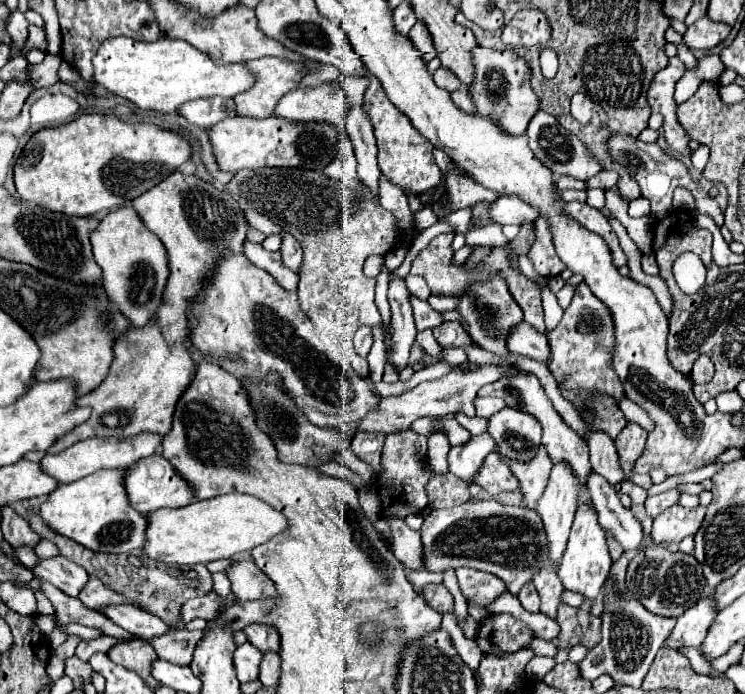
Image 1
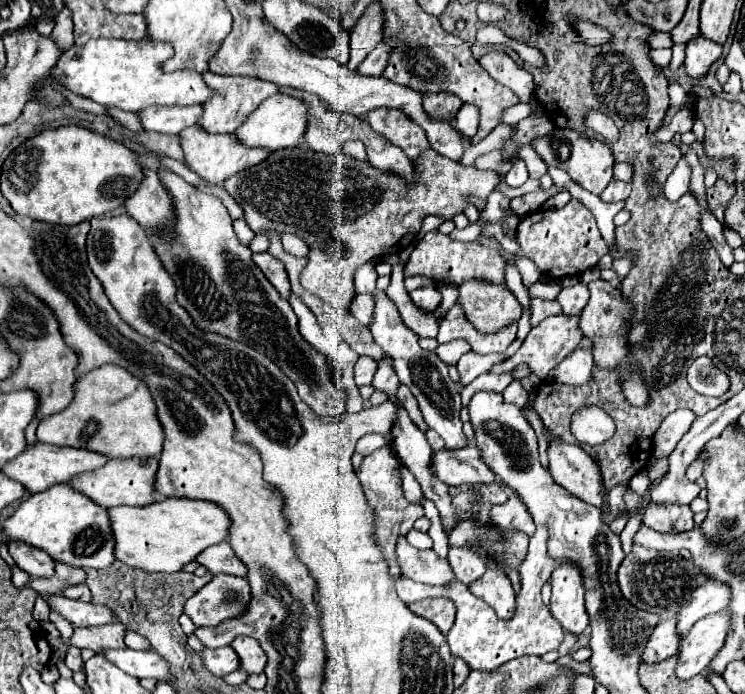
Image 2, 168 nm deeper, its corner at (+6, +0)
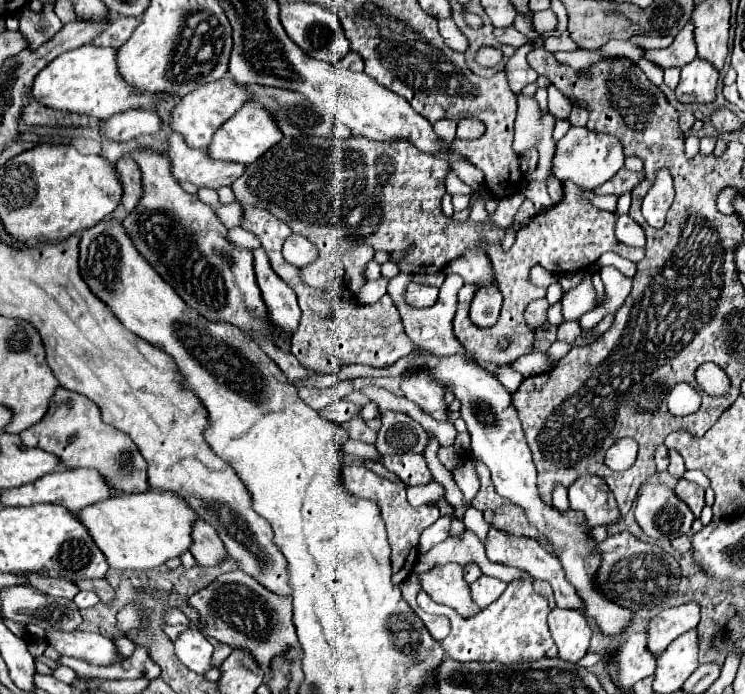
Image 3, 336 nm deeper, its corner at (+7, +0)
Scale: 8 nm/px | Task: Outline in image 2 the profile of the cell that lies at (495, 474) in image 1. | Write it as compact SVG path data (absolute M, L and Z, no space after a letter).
M469 445L467 449L457 449L455 453L441 449L435 453L435 475L447 485L491 485L497 475L485 465L479 449Z

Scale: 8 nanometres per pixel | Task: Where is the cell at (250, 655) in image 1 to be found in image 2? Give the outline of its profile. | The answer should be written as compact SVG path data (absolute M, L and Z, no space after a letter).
M229 645L219 647L219 649L205 649L199 655L201 655L205 667L217 677L225 677L239 669L239 657L235 655L235 651Z

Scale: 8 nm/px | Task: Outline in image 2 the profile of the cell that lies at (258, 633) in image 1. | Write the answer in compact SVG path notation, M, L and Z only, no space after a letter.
M239 635L233 639L231 647L235 649L235 653L241 659L241 669L247 673L261 673L265 669L267 663L267 655L263 653L259 641L253 641L251 637Z

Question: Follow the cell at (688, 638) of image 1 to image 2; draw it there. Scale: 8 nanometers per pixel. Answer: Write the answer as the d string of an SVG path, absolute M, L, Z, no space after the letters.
M677 617L663 619L651 633L647 647L643 649L641 661L657 663L657 661L663 661L663 659L675 655L679 649L679 641L681 641L681 635L677 633Z

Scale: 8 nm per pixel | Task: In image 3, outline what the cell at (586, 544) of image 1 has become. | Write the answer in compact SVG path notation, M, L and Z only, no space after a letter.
M552 609L548 617L548 627L558 647L558 657L570 663L578 663L590 645L592 629L586 617L572 609Z

